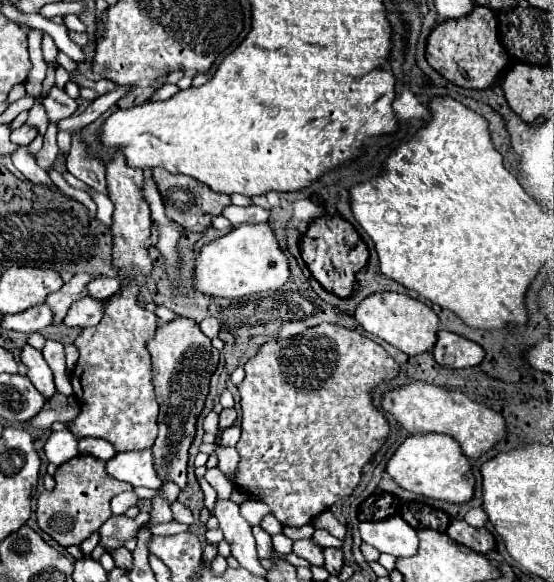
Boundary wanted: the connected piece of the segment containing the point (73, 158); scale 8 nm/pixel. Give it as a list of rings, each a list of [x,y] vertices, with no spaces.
[[[73,135],[73,145],[71,145],[71,153],[69,153],[69,173],[75,175],[77,179],[81,179],[83,183],[91,185],[93,189],[107,193],[105,187],[105,165],[97,159],[89,159],[85,153],[85,147],[81,145],[79,137]]]

